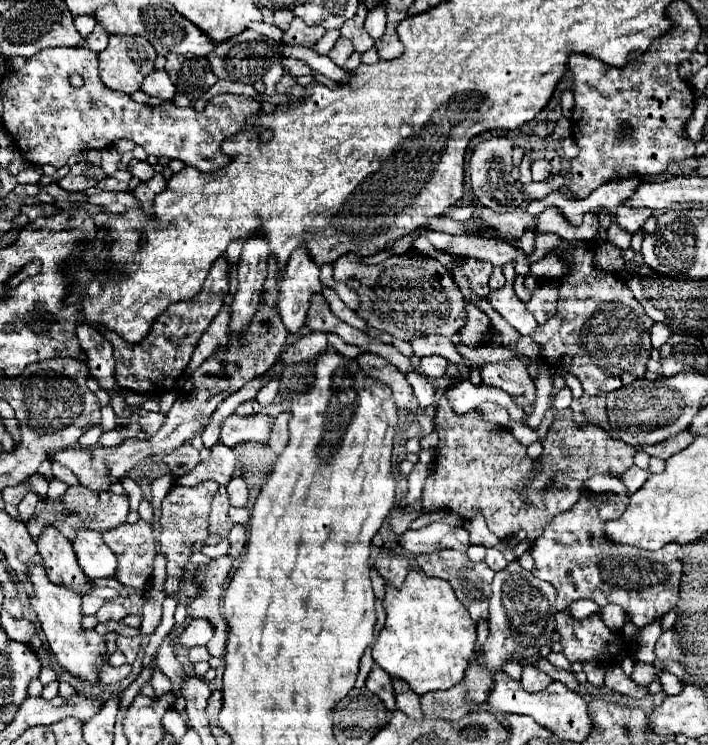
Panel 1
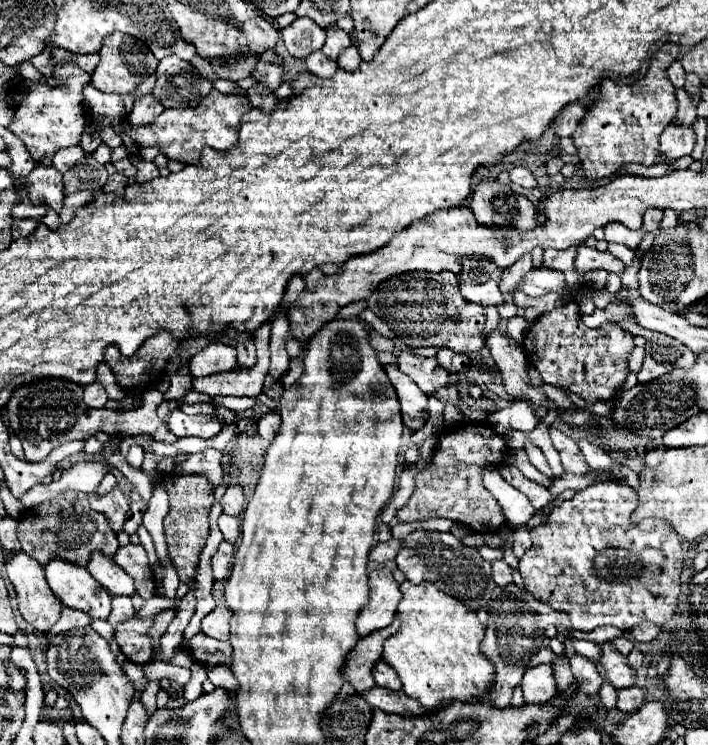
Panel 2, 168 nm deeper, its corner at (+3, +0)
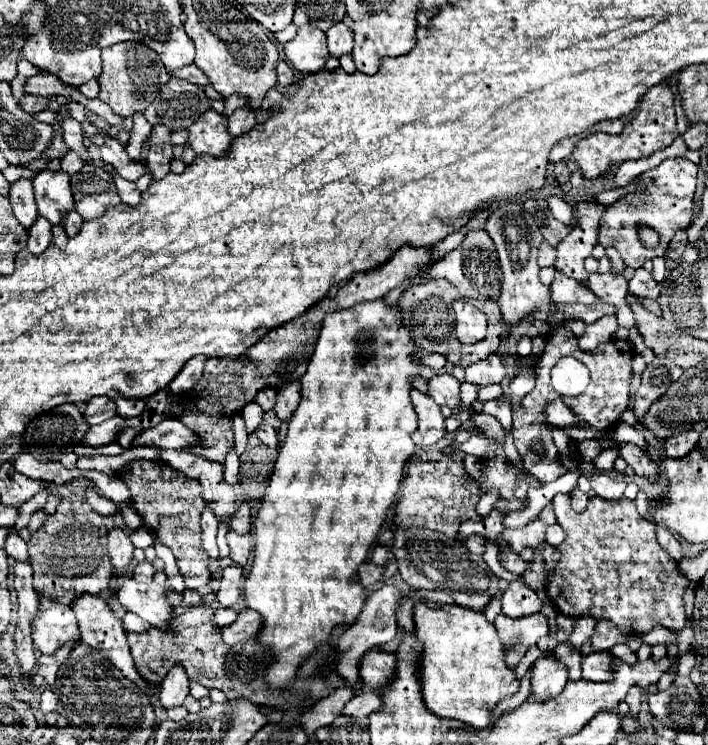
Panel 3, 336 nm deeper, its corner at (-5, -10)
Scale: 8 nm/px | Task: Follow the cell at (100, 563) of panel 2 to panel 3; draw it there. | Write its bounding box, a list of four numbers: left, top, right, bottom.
[115,579,171,627]

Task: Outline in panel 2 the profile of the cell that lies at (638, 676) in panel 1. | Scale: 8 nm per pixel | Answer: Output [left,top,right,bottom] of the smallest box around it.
[597,643,635,689]

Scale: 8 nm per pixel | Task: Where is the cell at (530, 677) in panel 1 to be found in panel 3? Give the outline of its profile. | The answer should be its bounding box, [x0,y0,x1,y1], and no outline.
[533,657,567,701]

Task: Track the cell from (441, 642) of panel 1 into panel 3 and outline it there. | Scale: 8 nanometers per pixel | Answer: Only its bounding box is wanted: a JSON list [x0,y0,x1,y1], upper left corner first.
[413,603,519,729]

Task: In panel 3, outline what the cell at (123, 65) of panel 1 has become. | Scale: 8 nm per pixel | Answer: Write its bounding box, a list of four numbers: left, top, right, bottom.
[99,41,171,117]

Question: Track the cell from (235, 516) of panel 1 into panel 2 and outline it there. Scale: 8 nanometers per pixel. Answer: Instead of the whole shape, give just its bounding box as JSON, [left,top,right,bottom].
[219,515,241,545]

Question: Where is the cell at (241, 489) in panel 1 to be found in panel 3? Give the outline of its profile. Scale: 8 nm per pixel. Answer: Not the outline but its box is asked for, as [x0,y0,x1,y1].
[231,501,251,535]

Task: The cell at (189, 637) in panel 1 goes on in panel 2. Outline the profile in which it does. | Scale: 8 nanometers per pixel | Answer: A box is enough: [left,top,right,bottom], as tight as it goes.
[201,605,231,641]

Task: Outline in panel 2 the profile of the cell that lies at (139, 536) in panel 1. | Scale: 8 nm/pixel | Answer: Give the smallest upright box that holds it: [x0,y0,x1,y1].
[113,543,155,599]

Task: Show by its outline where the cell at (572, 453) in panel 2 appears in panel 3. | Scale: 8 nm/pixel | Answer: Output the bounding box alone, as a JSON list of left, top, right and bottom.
[589,473,627,499]

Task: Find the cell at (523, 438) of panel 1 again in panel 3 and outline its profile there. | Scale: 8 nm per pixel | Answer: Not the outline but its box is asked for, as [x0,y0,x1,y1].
[545,493,689,635]

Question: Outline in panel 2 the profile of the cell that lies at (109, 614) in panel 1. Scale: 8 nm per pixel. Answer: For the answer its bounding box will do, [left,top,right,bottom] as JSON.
[107,597,135,625]

